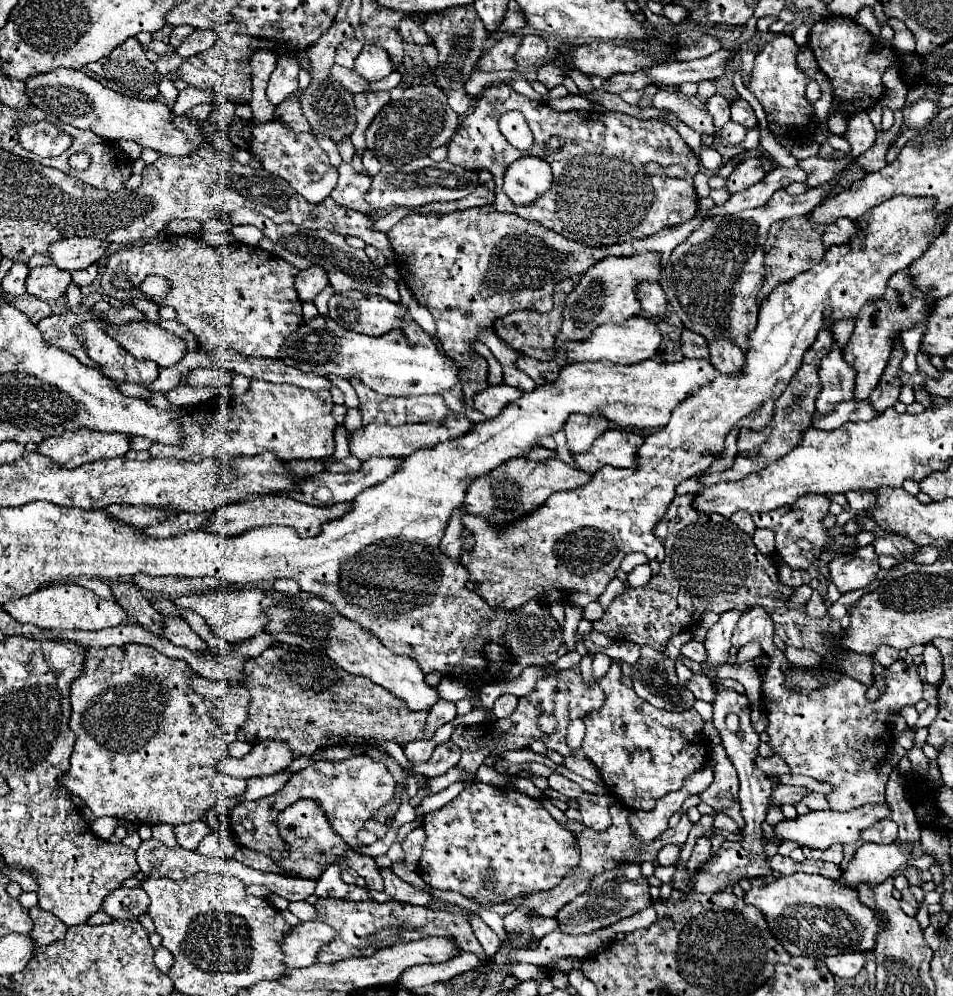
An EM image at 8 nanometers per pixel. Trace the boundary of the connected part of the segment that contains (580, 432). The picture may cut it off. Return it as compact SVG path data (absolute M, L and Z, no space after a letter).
M573 413L567 419L565 425L565 435L567 435L567 443L569 449L573 453L585 453L591 449L593 441L603 435L609 429L609 421L605 417L583 417L579 413Z

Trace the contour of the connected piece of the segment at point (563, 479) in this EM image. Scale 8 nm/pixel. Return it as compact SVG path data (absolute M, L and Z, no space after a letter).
M521 457L515 461L505 461L503 465L499 465L499 469L493 469L487 477L479 477L479 481L475 481L475 485L471 485L471 489L467 491L465 509L469 513L487 517L487 521L491 523L509 523L537 509L543 501L547 501L551 493L577 489L579 485L585 485L589 479L591 473L573 469L557 457L547 461L531 461Z

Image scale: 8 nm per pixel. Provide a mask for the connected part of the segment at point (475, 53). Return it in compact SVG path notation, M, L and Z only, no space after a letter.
M461 5L445 9L445 13L427 13L427 17L421 21L425 33L431 33L431 39L435 47L439 49L439 67L435 69L437 85L443 89L461 89L469 75L473 73L475 61L479 59L479 53L487 49L489 45L489 33L481 21L481 17L475 13L473 5Z

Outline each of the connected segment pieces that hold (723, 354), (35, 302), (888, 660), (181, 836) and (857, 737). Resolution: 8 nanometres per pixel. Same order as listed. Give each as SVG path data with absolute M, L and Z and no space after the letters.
M729 339L709 341L711 365L721 373L739 373L743 369L743 351Z
M23 295L23 297L17 297L17 299L9 299L9 305L13 305L19 311L23 311L33 325L37 325L43 317L51 315L49 303L47 301L41 301L41 299L35 299L31 295Z
M881 645L877 651L875 651L875 661L879 661L883 667L889 667L889 665L893 665L895 661L897 661L897 657L899 657L899 651L897 649L893 649L893 647L887 647L887 645Z
M205 821L181 823L181 825L175 825L173 831L175 831L175 837L177 837L177 843L183 849L197 849L201 839L211 833L211 829L209 829L209 825Z
M751 607L737 621L733 631L733 647L741 649L749 641L761 643L761 653L767 657L767 665L761 673L763 679L763 705L767 713L767 735L769 745L783 761L789 765L791 773L801 773L825 781L833 787L827 797L829 809L849 811L857 805L885 803L885 783L893 771L887 761L889 743L893 743L891 723L887 721L891 713L899 713L907 705L915 705L923 699L923 681L919 679L919 667L915 663L907 665L905 671L893 673L883 671L885 689L879 693L877 701L865 697L867 687L835 669L809 669L815 677L829 677L833 683L823 685L807 695L795 693L785 685L785 669L795 669L787 661L785 653L773 643L773 621L763 607Z

